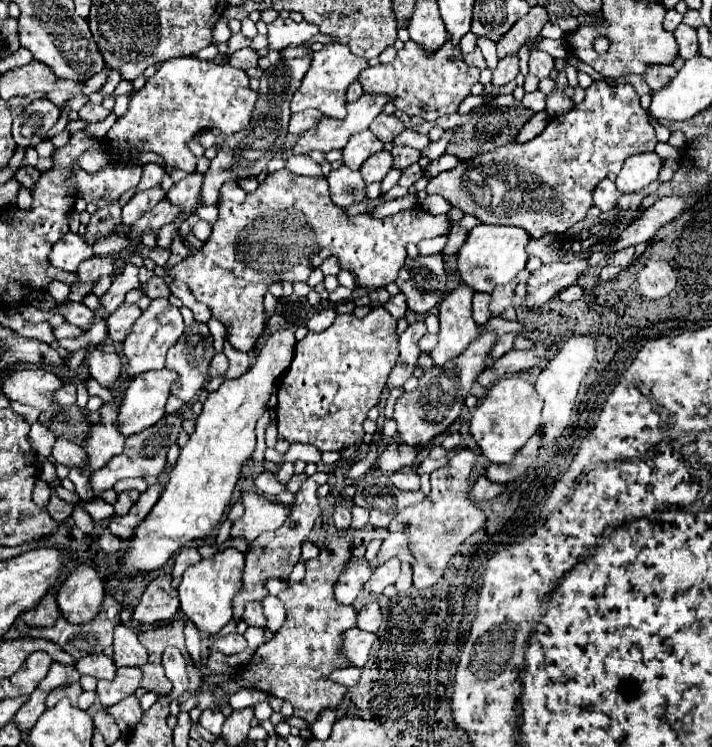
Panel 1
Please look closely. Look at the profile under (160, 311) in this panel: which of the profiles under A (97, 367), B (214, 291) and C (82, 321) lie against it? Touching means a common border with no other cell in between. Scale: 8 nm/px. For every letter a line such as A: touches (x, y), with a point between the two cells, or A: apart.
A: touches (122, 359)
B: apart
C: apart

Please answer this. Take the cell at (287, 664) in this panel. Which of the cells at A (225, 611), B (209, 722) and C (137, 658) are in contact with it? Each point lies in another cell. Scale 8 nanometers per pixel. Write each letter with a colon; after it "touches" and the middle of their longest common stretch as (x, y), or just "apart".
A: apart
B: touches (211, 709)
C: apart

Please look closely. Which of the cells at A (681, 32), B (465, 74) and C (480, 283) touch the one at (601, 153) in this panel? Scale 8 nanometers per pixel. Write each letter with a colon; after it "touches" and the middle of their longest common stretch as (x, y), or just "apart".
A: apart
B: apart
C: touches (510, 225)

